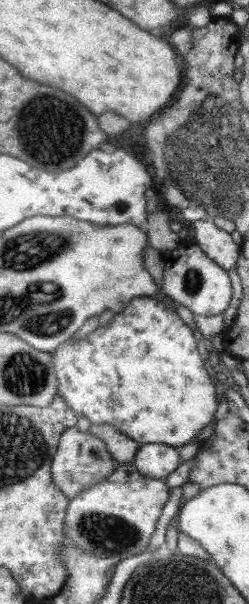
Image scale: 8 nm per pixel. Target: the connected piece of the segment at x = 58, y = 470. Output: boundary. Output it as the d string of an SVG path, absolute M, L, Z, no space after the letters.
M76 427L70 428L62 434L58 450L52 459L52 483L63 492L65 498L72 500L85 488L94 487L96 483L108 479L117 466L118 463L110 452L107 452L100 438L92 436L89 431L80 432Z

